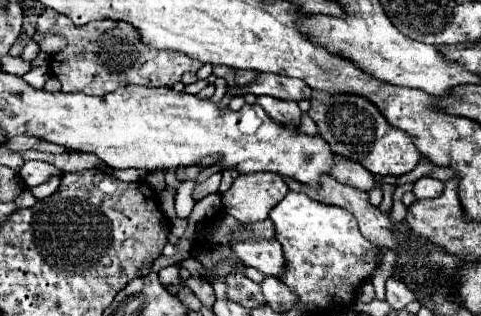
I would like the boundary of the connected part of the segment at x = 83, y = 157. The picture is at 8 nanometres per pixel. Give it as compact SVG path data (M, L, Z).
M25 150L20 152L24 162L37 160L49 162L55 168L63 172L79 172L79 170L89 170L89 168L105 168L105 162L99 160L95 154L83 154L83 152L69 152L69 154L51 154L36 150Z

